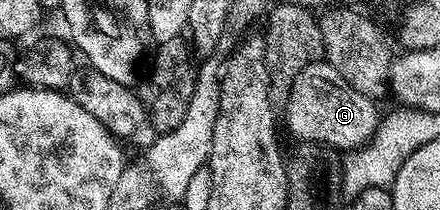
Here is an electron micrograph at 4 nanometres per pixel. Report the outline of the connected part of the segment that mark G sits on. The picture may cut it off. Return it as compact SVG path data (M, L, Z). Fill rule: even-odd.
M314 61L300 68L289 87L289 100L285 103L285 123L294 135L294 140L306 143L326 143L342 153L369 142L377 132L378 105L372 98L356 92L348 84L336 78L328 79L330 66L325 61Z

